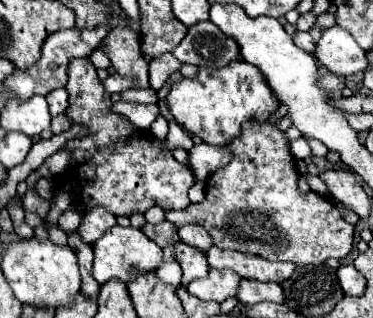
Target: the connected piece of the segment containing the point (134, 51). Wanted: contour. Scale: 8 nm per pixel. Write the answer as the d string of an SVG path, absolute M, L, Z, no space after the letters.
M125 20L125 26L117 26L117 30L113 30L113 34L105 38L105 42L101 42L101 48L111 58L111 64L117 74L135 80L135 90L149 88L149 62L141 54L139 34L131 30L129 20Z

